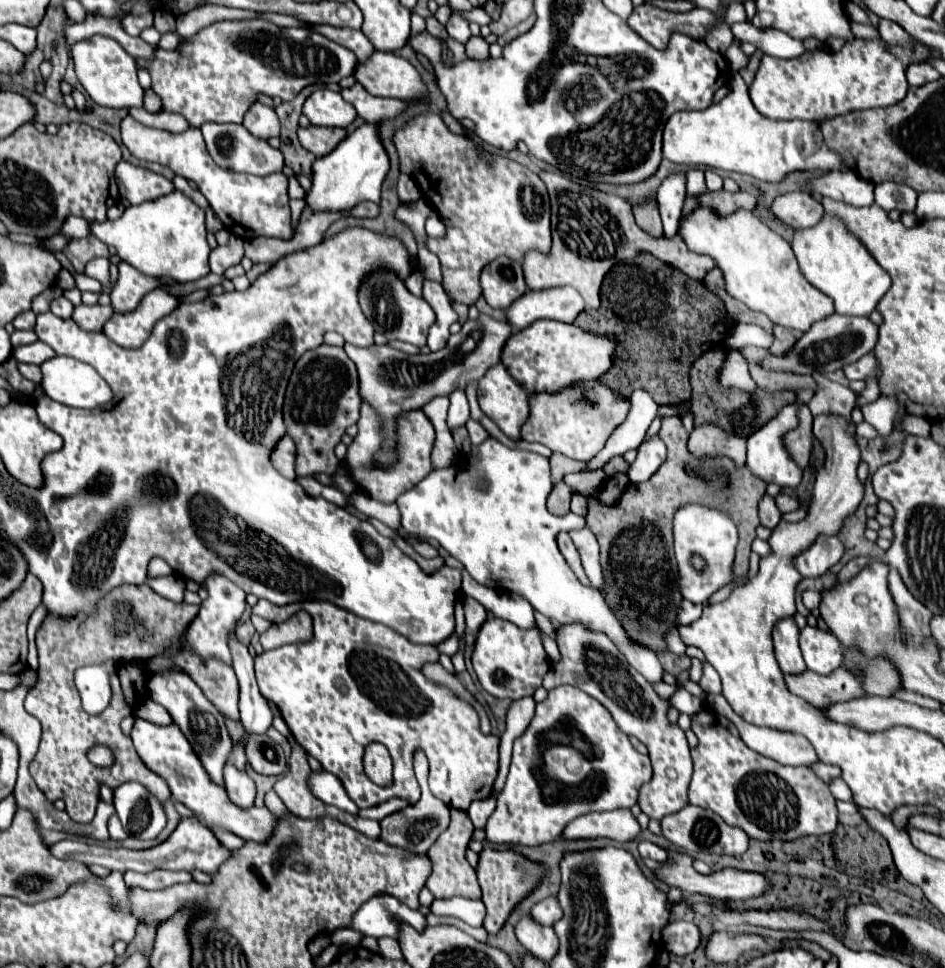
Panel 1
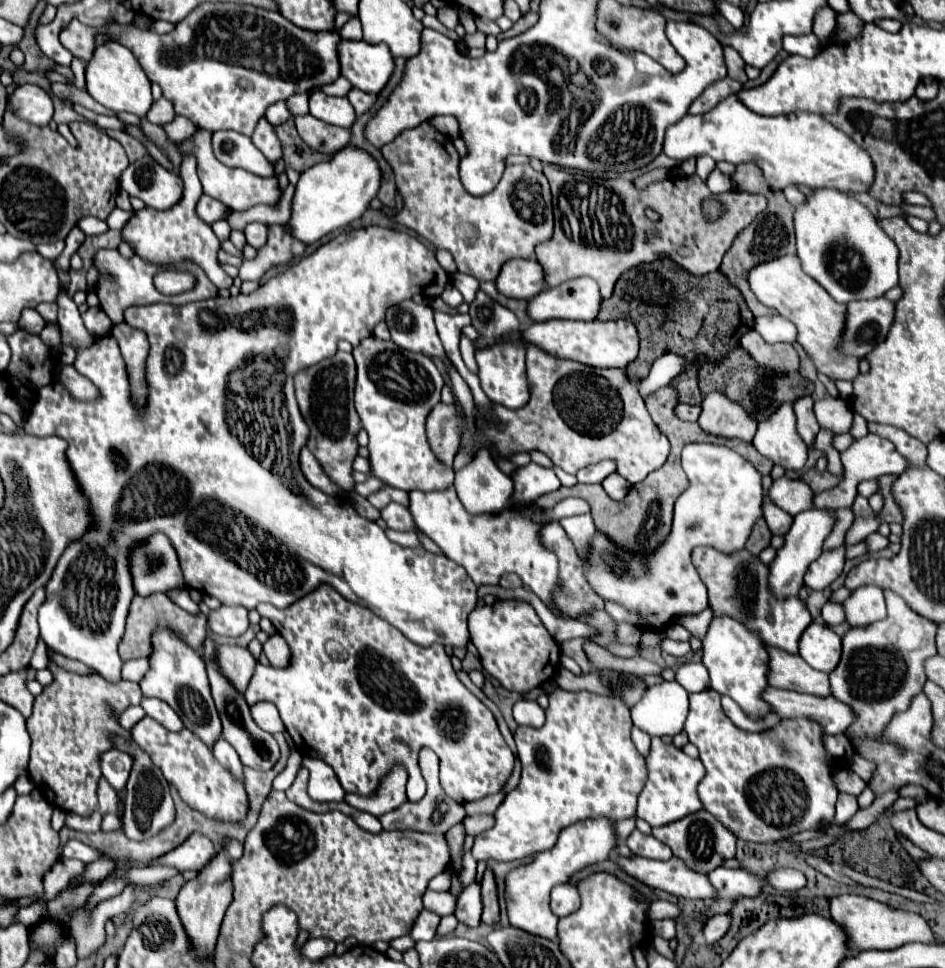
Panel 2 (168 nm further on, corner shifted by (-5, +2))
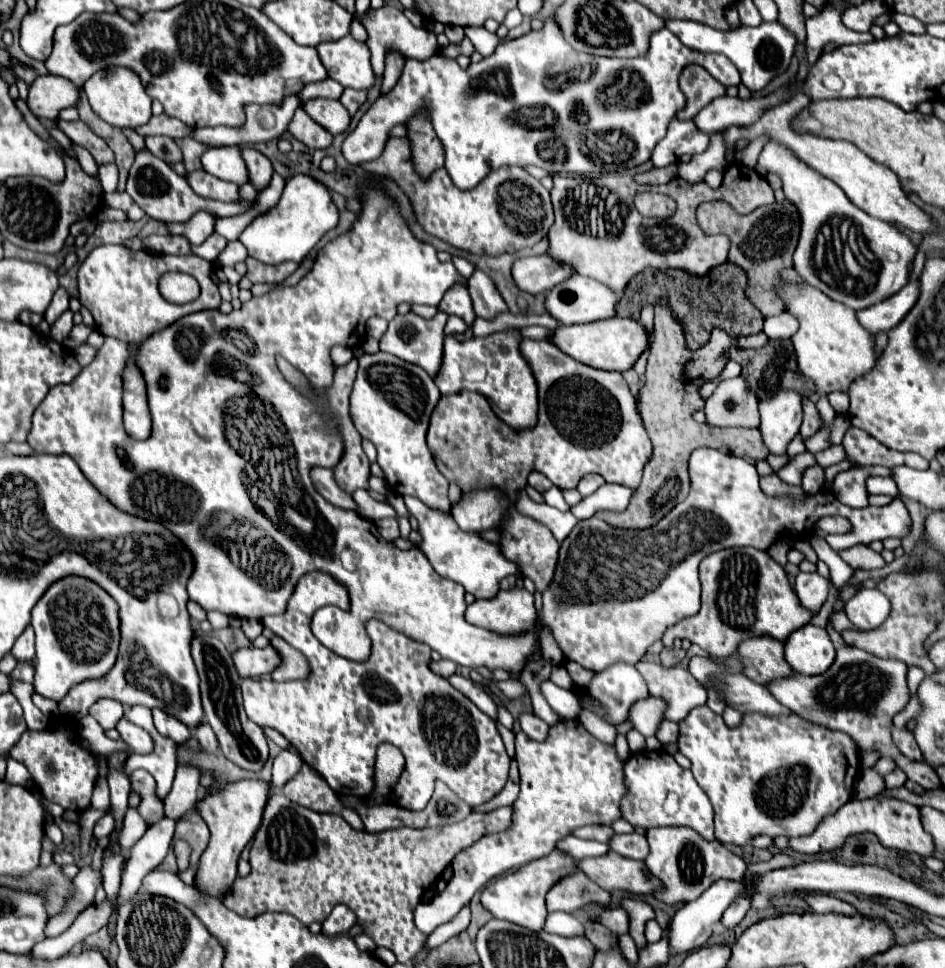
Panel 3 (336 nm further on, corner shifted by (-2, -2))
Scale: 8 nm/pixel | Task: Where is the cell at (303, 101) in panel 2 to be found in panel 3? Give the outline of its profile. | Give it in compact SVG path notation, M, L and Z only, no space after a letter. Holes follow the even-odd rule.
M327 78L323 82L313 82L313 84L307 84L301 92L299 92L299 100L301 100L301 106L305 106L307 100L315 100L315 98L341 98L343 94L343 86L337 84L335 80Z

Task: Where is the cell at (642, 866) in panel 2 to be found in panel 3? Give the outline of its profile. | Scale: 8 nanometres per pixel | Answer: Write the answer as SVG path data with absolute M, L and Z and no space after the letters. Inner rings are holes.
M617 852L599 858L583 858L577 862L577 868L607 892L623 890L631 894L655 894L655 890L661 888L659 880L647 872L643 862L623 858Z

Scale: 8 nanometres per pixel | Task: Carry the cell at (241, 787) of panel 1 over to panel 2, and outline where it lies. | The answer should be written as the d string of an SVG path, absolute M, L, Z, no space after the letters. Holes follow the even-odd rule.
M224 738L216 740L216 744L212 746L212 752L214 752L214 758L222 766L226 766L238 780L242 780L242 762L238 760L238 754L234 752L234 748Z

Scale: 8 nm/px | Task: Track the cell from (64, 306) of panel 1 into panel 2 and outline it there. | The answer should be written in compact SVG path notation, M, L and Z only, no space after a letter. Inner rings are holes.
M38 304L36 312L46 320L46 322L56 322L56 314L58 314L58 306L56 304Z

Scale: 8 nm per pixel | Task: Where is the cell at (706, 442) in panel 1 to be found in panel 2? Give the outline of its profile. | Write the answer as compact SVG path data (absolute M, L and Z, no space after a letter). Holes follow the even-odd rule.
M710 392L702 400L702 414L698 424L704 432L752 442L758 420L750 416L742 404L730 400L726 394L722 396L722 392Z

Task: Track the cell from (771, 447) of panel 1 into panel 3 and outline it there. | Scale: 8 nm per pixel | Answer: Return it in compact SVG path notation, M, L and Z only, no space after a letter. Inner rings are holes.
M779 392L759 404L759 432L771 454L787 454L789 442L799 434L801 426L801 396L797 392Z

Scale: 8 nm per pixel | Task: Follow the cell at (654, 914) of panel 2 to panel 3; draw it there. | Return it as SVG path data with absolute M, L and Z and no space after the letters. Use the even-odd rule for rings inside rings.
M649 920L649 922L647 922L647 926L645 926L645 936L647 936L647 942L649 942L649 944L659 941L659 938L661 938L661 926L657 924L657 920Z

